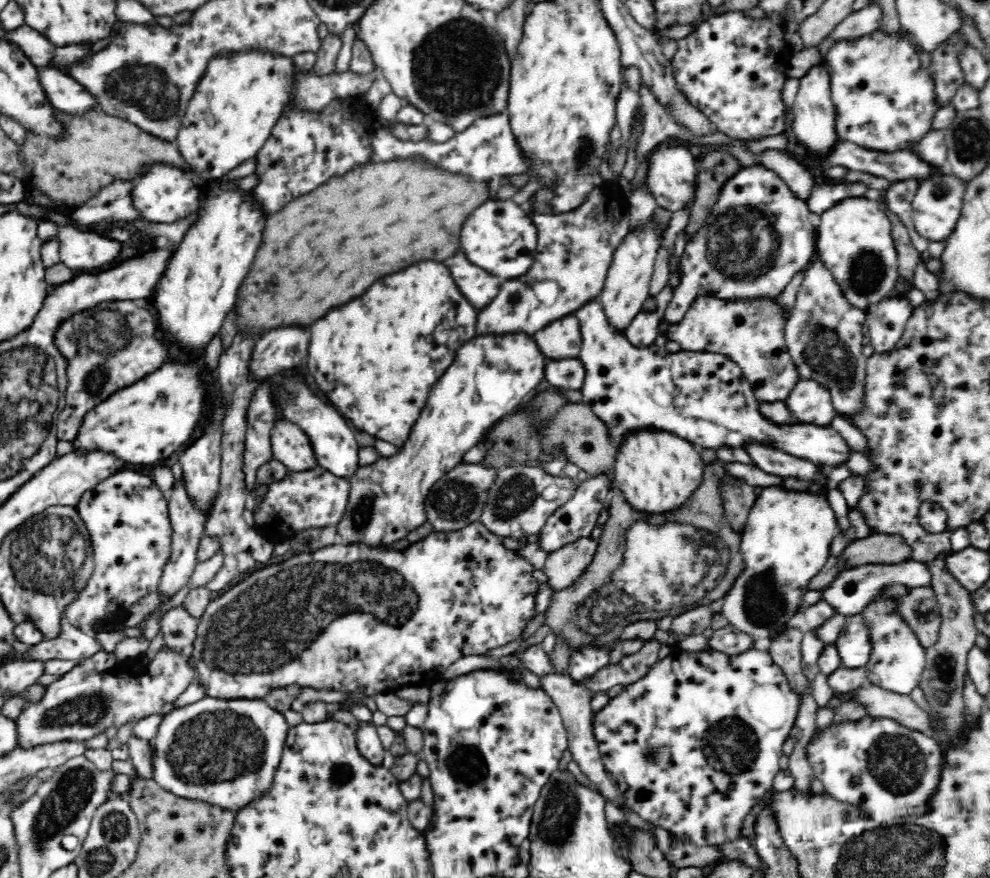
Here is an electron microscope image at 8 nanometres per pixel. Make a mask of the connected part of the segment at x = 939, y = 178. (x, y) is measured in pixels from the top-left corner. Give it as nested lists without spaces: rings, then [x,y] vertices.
[[[934,168],[930,177],[918,180],[918,189],[914,194],[912,207],[916,231],[924,238],[932,241],[942,241],[954,232],[954,226],[960,218],[968,179],[958,177],[949,168]]]

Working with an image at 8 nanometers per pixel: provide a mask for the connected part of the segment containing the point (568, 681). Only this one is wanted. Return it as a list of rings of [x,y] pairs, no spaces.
[[[569,671],[558,674],[551,673],[549,676],[540,677],[543,688],[547,696],[554,702],[554,706],[558,709],[563,725],[567,731],[567,749],[571,752],[573,759],[576,760],[581,772],[588,777],[592,784],[592,788],[602,793],[607,801],[611,801],[614,806],[623,809],[625,799],[619,790],[610,782],[605,766],[601,761],[601,754],[598,742],[595,736],[594,727],[594,708],[592,708],[592,700],[595,692],[587,688],[585,684],[581,684],[581,680],[572,679]]]

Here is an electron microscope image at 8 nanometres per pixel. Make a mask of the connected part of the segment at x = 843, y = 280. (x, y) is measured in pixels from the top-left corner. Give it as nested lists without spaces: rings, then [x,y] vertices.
[[[874,196],[844,200],[840,206],[820,215],[820,227],[816,230],[817,254],[834,270],[846,298],[862,310],[887,298],[898,278],[898,252],[890,222]]]

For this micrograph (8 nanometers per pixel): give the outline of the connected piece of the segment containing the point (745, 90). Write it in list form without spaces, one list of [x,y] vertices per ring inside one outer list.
[[[727,11],[708,18],[692,34],[678,41],[678,49],[671,59],[678,88],[720,132],[732,138],[756,140],[780,134],[785,130],[787,113],[781,103],[781,92],[794,53],[788,48],[784,33],[782,21],[774,22],[766,16],[750,18],[741,11]]]

